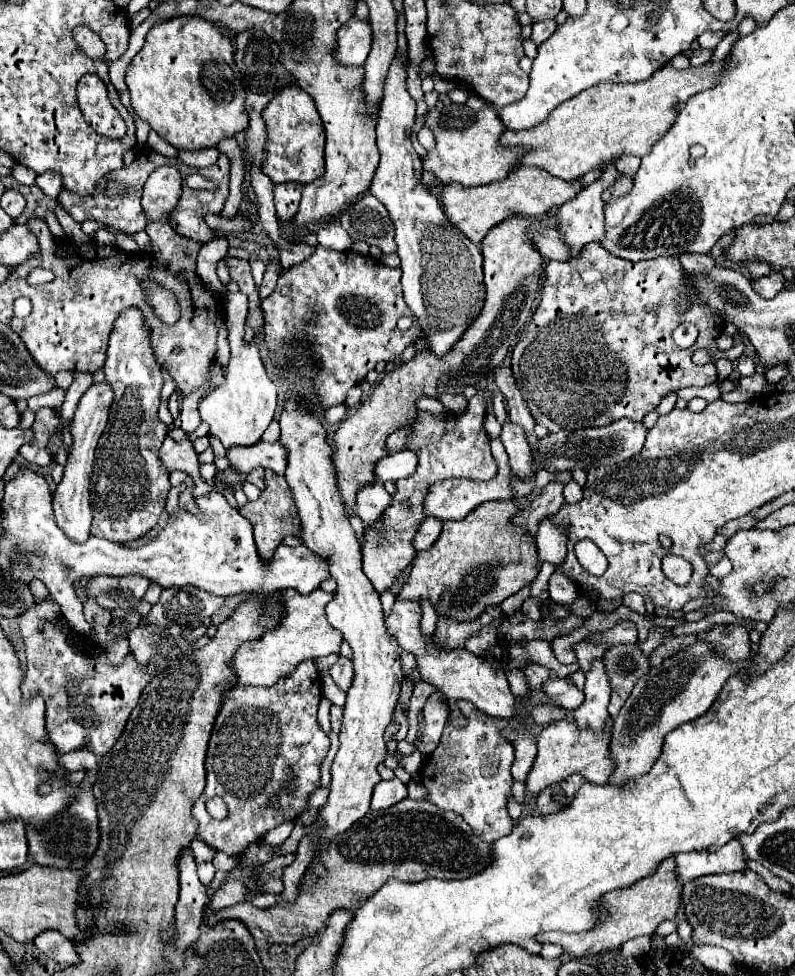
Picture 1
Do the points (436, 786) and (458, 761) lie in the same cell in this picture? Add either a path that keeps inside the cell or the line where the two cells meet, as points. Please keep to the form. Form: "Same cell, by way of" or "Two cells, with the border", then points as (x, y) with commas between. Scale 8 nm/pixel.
Same cell, by way of (445, 773)

